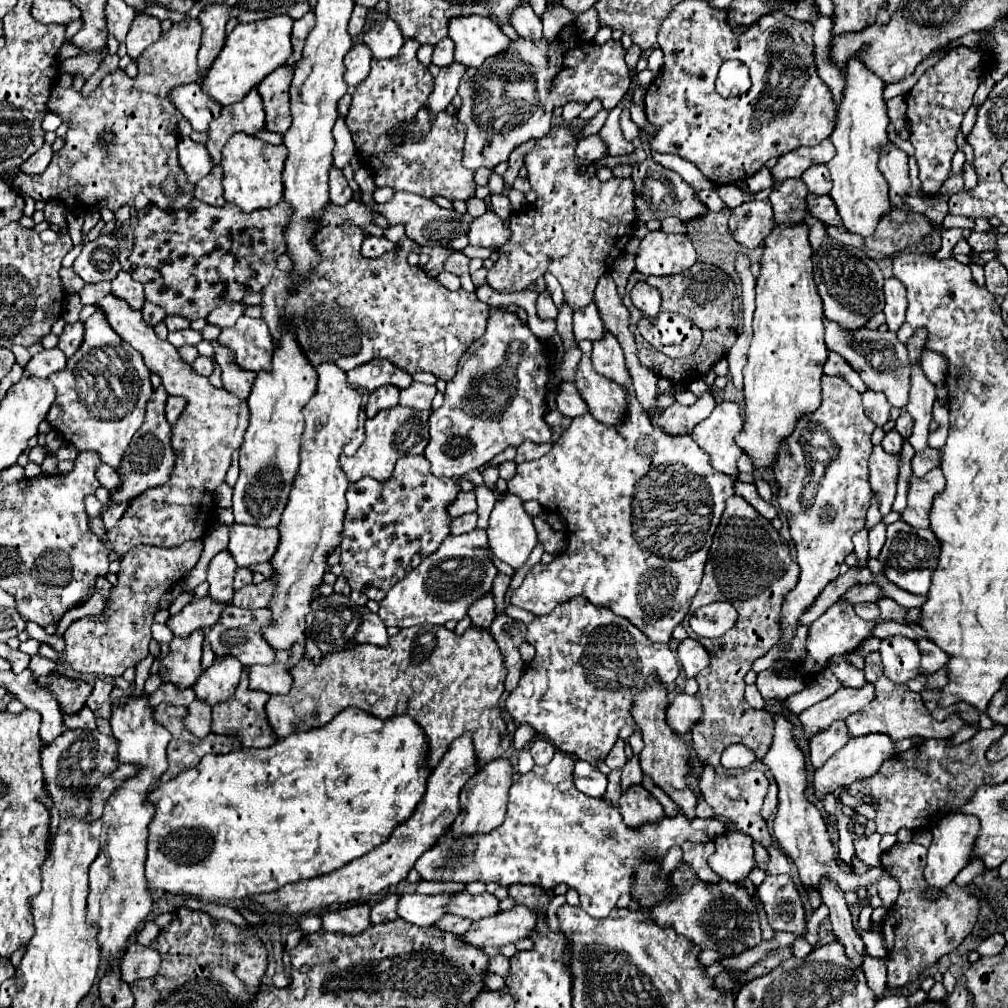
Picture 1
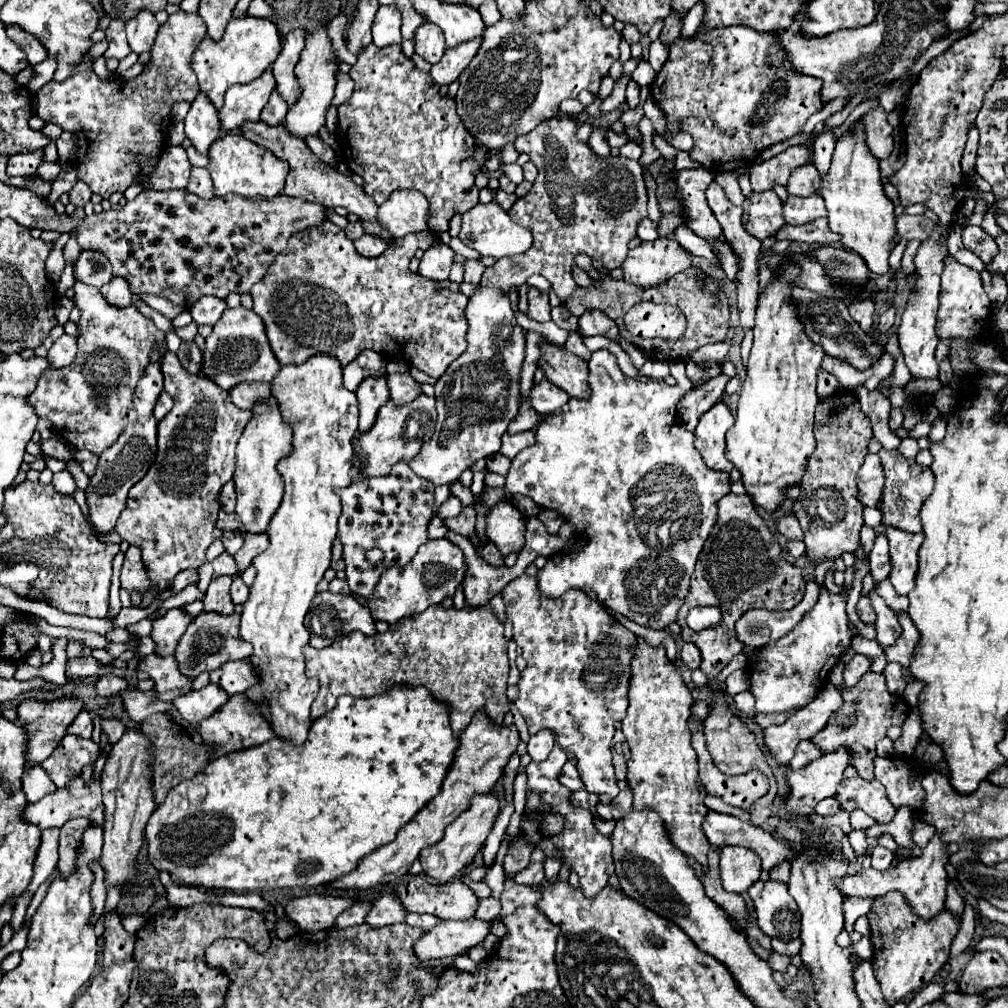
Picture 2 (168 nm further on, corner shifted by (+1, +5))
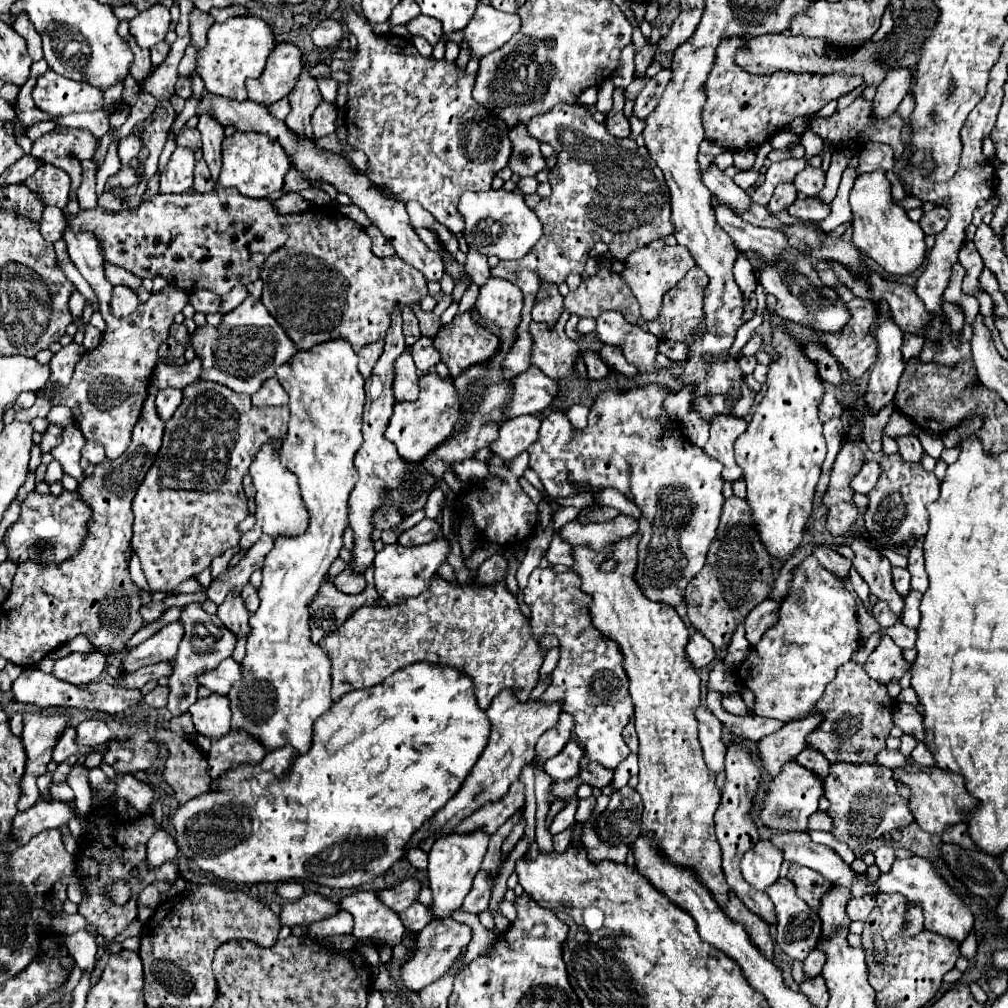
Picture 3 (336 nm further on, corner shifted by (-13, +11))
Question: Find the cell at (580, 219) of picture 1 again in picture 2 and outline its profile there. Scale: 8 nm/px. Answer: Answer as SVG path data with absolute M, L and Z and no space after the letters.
M561 113L537 125L531 133L517 137L515 149L531 157L539 175L533 189L515 201L509 217L533 233L533 245L517 257L499 259L487 267L479 283L481 287L507 293L511 287L523 285L533 273L539 273L549 279L557 297L565 303L577 289L571 273L577 253L587 253L605 269L615 269L625 261L627 243L637 235L637 223L647 217L643 169L637 161L625 157L595 157L589 145L577 141L575 129L577 121Z

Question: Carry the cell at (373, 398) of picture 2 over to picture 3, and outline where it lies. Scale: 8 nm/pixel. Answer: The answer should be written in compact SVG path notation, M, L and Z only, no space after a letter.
M401 313L391 319L391 331L385 335L385 351L379 357L379 363L375 363L371 377L365 381L365 391L367 391L367 403L365 403L365 415L363 415L363 445L355 453L355 469L359 473L359 479L349 495L349 527L355 533L355 547L351 549L351 563L349 569L357 575L363 575L375 557L373 551L373 515L377 509L381 509L385 503L391 503L403 519L413 515L415 511L423 509L427 503L429 493L439 487L443 489L445 481L435 479L433 475L427 475L419 463L403 463L399 459L399 453L395 451L395 445L385 439L385 429L395 405L391 383L393 383L393 363L395 359L405 351L405 337L401 331Z

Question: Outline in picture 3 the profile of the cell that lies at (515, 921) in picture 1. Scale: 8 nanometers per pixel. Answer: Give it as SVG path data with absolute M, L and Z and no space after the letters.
M435 919L435 921L431 921L421 933L417 933L415 949L411 947L407 961L403 961L403 965L401 965L401 981L403 981L405 991L419 993L427 985L441 979L451 969L451 965L457 961L457 957L461 955L461 949L469 943L469 939L471 939L469 925L457 923L453 919L443 919L443 921Z

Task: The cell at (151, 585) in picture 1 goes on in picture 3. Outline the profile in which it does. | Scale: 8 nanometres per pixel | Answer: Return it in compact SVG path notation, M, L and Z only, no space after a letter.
M98 651L90 653L73 652L55 661L53 675L71 685L87 685L95 681L103 671L107 658Z

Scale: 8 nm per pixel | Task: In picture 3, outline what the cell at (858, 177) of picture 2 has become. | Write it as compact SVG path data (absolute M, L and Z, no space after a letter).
M881 169L873 173L859 175L851 191L851 211L853 211L853 245L879 263L891 275L911 275L925 261L925 233L919 223L913 223L905 209L893 203L891 183Z

